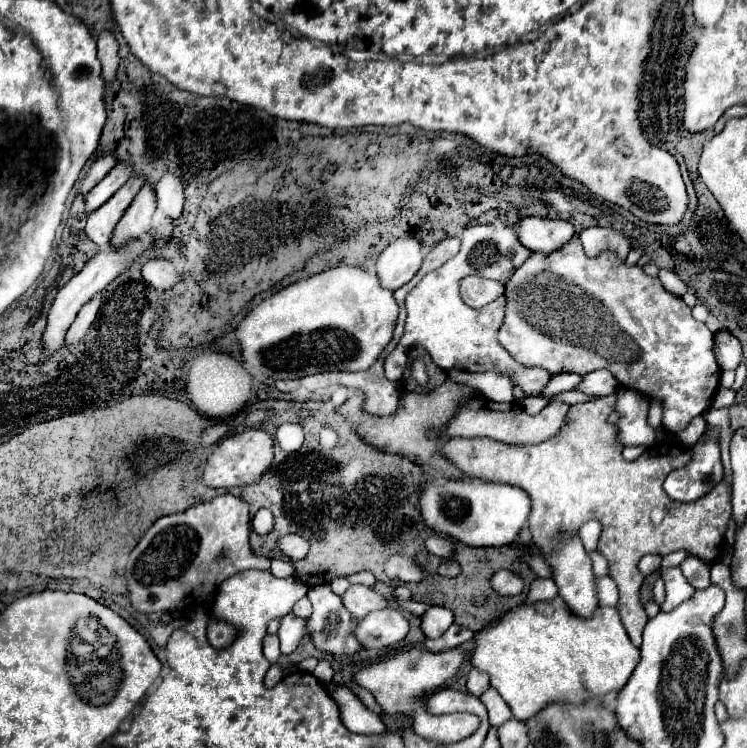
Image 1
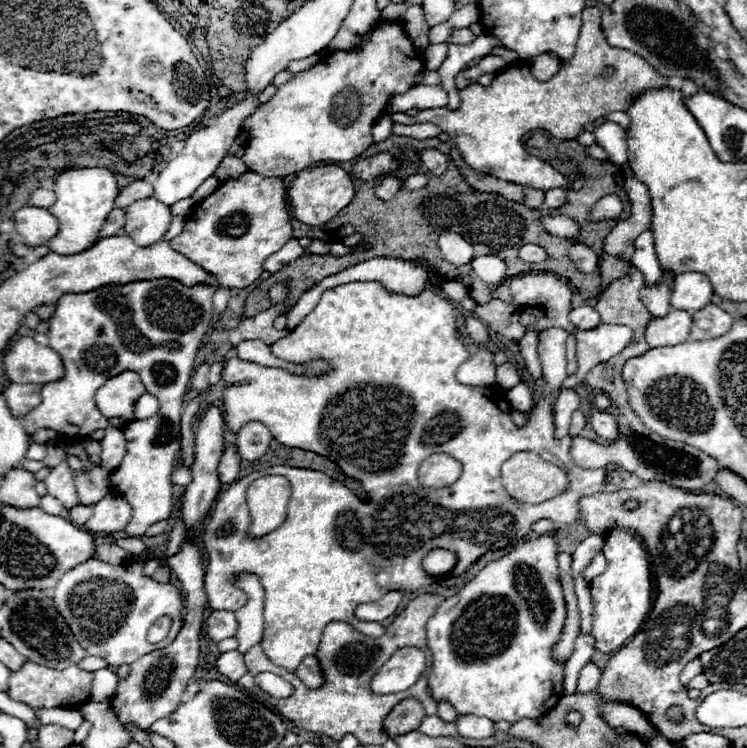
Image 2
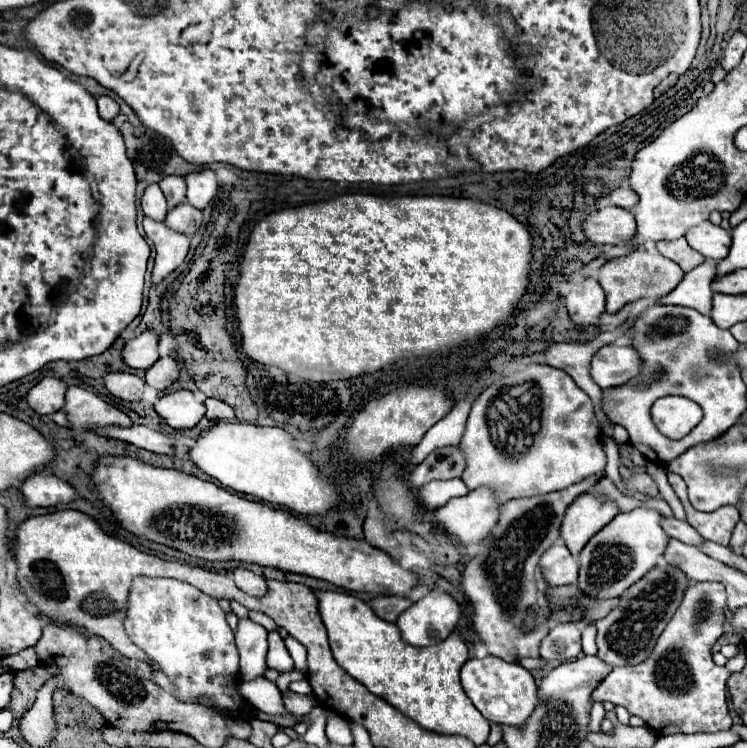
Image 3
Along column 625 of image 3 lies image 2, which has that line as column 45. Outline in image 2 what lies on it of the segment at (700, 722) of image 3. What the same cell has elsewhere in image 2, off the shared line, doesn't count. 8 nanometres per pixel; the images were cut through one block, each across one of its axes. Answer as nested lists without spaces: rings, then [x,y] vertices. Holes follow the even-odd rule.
[[[26,662],[18,672],[10,676],[10,698],[24,702],[36,708],[66,708],[66,706],[80,706],[88,700],[92,688],[92,672],[80,670],[76,664],[68,666],[66,670],[44,668],[36,662]]]

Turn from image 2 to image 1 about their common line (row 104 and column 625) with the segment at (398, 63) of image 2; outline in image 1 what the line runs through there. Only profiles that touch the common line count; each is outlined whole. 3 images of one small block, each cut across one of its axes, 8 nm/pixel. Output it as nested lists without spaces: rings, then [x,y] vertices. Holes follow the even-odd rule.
[[[574,234],[560,250],[546,256],[532,252],[532,256],[512,274],[506,284],[506,316],[498,332],[498,340],[506,352],[526,368],[538,366],[552,376],[566,372],[584,376],[584,372],[600,368],[610,370],[622,386],[634,388],[664,404],[662,426],[672,434],[682,432],[694,416],[704,414],[712,406],[720,378],[712,338],[714,334],[706,324],[696,322],[684,300],[666,292],[658,278],[648,276],[636,264],[628,266],[612,250],[600,252],[594,258],[586,256],[578,234]]]

